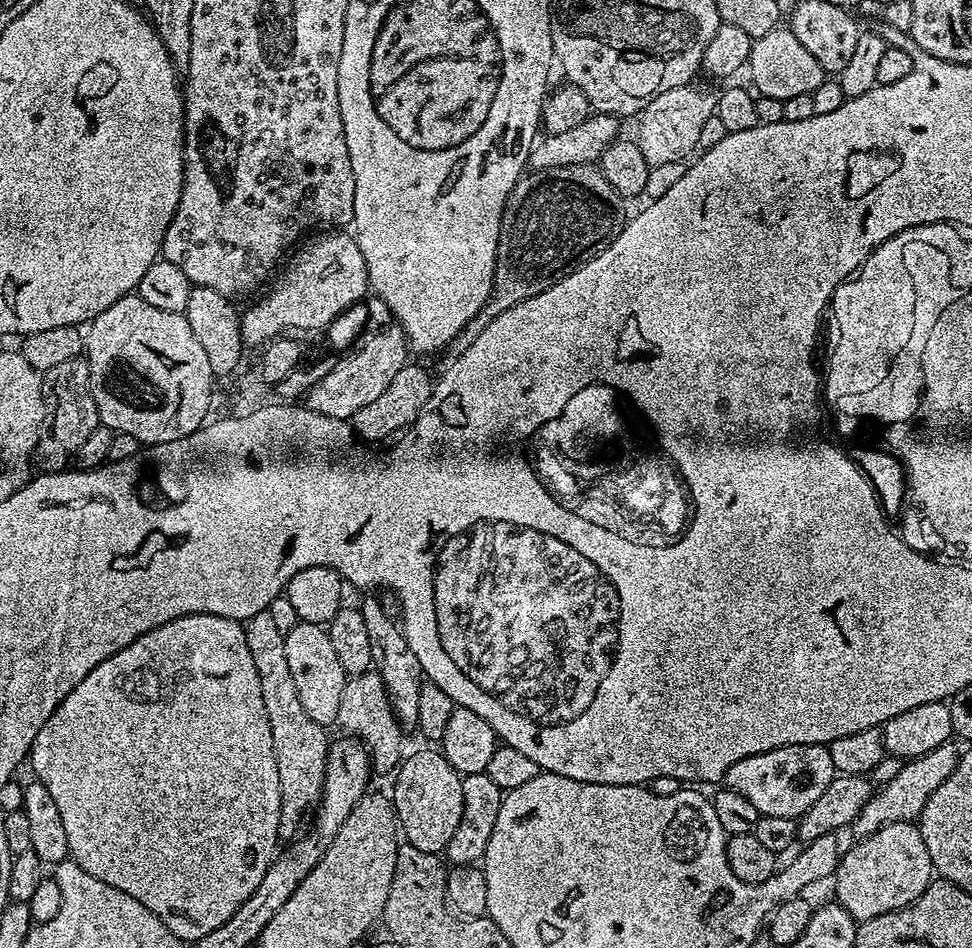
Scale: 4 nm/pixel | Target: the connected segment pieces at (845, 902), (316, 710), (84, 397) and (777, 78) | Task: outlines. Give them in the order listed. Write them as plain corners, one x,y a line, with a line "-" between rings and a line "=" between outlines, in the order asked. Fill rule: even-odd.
894,822
890,826
882,826
865,840
856,840
853,848
843,853
836,865
834,881
836,880
835,903
840,904
851,914
852,919
859,922
878,918
878,914
886,914
890,910
898,910
907,904
914,904
920,895
928,889
934,879
934,869
930,850
926,850
926,842
922,842
919,827
912,822
=
299,623
294,630
284,633
286,646
286,666
290,666
290,674
294,678
294,687
298,689
298,698
306,714
314,718
314,722
325,726
336,724
338,706
342,702
342,690
346,683
346,674
338,663
334,645
330,643
327,627
319,624
=
75,356
70,362
62,362
54,366
54,370
43,373
44,378
44,425
38,438
38,446
34,457
37,465
41,464
44,472
65,471
75,461
78,449
84,445
87,436
95,428
101,427
100,415
94,406
94,394
90,390
90,370
87,359
=
781,26
770,30
770,34
762,34
752,41
752,53
746,65
747,71
752,71
751,87
759,95
785,100
795,98
798,94
806,94
818,90
826,78
824,68
806,50
788,26

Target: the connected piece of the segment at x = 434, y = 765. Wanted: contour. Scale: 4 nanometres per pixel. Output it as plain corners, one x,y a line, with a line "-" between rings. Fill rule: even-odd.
436,748
418,750
409,757
407,755
397,767
396,774
392,801
403,839
405,836
419,855
436,856
443,853
463,818
463,777

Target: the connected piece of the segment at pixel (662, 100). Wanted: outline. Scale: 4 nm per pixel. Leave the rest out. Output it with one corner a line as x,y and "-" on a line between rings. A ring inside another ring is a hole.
693,81
663,91
653,98
638,114
636,141
649,167
663,163
685,161
692,150
699,147
703,123
715,115
719,93
708,86

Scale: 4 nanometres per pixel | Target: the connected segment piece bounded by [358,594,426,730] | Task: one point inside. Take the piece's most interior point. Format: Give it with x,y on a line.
402,675

